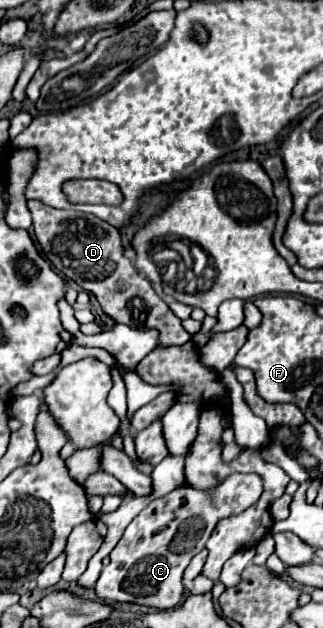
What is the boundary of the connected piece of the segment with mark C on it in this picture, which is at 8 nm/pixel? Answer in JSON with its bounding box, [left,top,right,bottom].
[95,473,263,609]

